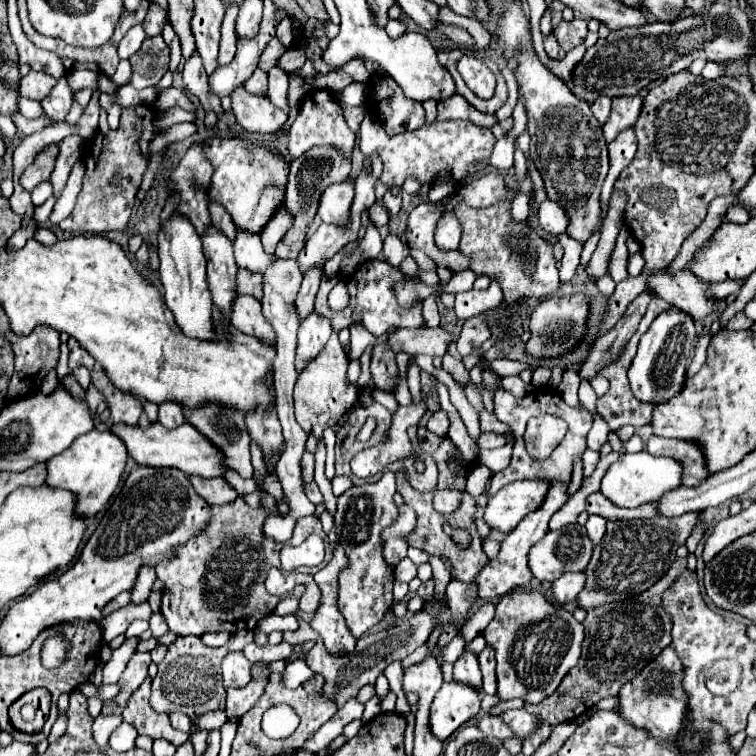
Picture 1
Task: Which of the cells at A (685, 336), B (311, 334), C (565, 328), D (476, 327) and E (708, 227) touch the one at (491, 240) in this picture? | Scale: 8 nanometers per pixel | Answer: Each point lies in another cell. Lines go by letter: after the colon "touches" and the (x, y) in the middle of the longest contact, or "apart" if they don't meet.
A: apart
B: apart
C: touches (548, 296)
D: apart
E: apart

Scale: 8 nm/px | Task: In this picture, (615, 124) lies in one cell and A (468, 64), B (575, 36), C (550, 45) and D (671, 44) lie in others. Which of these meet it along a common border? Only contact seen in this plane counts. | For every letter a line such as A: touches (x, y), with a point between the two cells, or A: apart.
A: apart
B: apart
C: apart
D: touches (626, 95)

